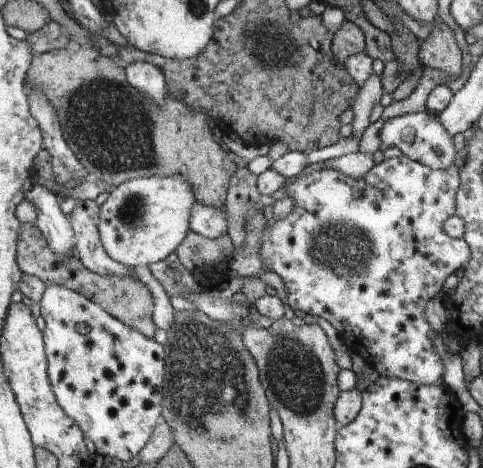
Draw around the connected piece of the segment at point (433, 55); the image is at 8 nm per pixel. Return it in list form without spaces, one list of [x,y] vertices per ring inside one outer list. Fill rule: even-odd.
[[[437,14],[432,23],[428,35],[420,40],[419,62],[444,72],[453,81],[458,77],[460,68],[460,51],[455,45],[454,33]]]

